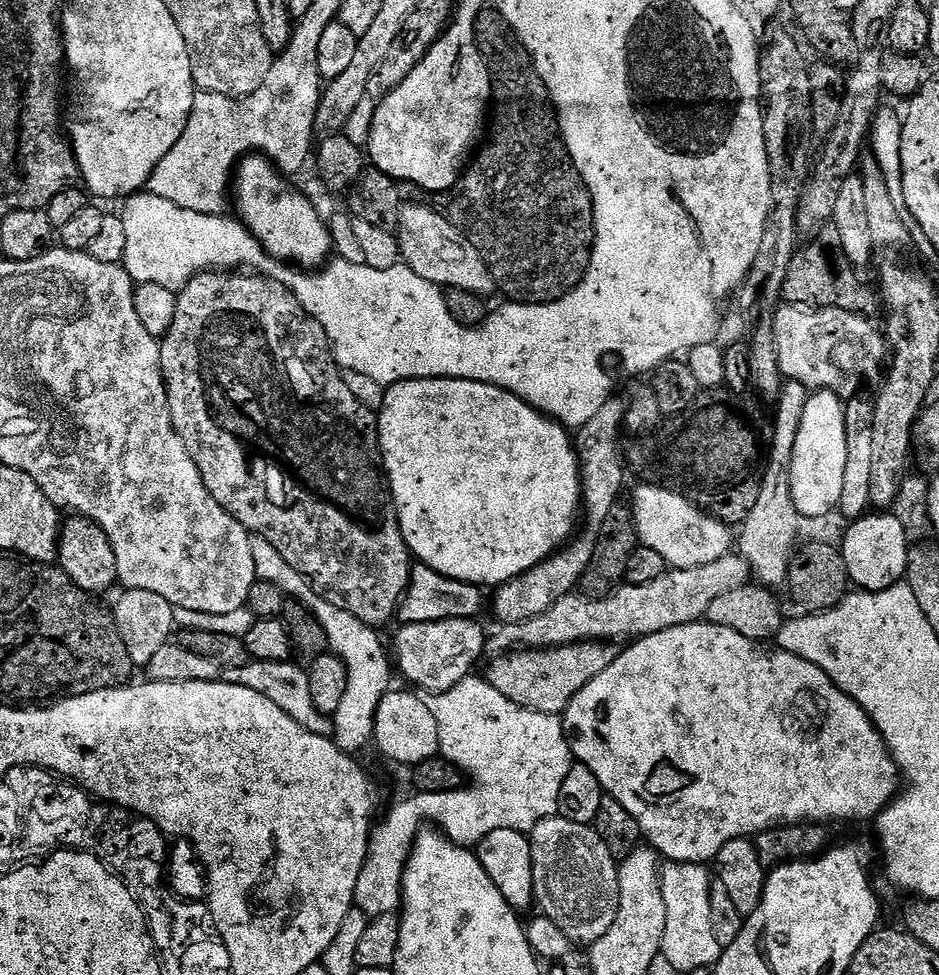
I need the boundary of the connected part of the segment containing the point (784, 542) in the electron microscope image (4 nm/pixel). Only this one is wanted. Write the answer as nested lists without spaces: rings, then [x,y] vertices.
[[[788,380],[780,390],[775,403],[776,416],[771,421],[772,442],[768,453],[768,469],[762,478],[762,494],[758,503],[738,528],[738,554],[748,563],[751,579],[757,585],[776,590],[787,581],[788,568],[797,551],[796,539],[800,536],[802,517],[794,506],[794,494],[790,490],[790,466],[794,454],[794,438],[802,426],[802,414],[806,410],[810,392],[804,385]]]

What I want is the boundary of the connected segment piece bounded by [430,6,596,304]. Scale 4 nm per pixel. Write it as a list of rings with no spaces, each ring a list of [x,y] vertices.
[[[495,6],[483,8],[478,14],[476,41],[492,79],[491,103],[497,124],[493,128],[491,125],[492,141],[479,149],[480,157],[478,152],[459,182],[448,192],[433,195],[430,204],[446,218],[446,222],[450,222],[450,226],[458,229],[471,242],[474,250],[478,250],[490,274],[496,279],[497,289],[501,293],[504,291],[509,301],[549,304],[574,291],[588,272],[592,247],[596,245],[592,196],[568,156],[552,97],[538,70],[532,65],[532,56]]]

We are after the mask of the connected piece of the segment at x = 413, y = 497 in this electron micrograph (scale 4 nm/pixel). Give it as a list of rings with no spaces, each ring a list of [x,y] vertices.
[[[434,378],[433,380],[404,380],[401,384],[391,385],[384,393],[384,401],[378,413],[378,423],[380,426],[380,453],[384,459],[384,471],[388,477],[388,485],[392,488],[392,500],[396,503],[396,513],[400,519],[400,529],[404,535],[404,541],[408,544],[408,550],[419,563],[430,566],[434,570],[438,570],[438,574],[442,574],[446,578],[454,578],[458,582],[466,582],[477,586],[485,586],[484,584],[492,584],[491,586],[499,586],[510,582],[514,578],[518,578],[522,574],[526,574],[534,566],[538,566],[551,556],[553,552],[564,547],[573,539],[574,533],[577,531],[576,519],[582,516],[582,493],[580,491],[580,460],[576,456],[576,446],[573,437],[570,435],[569,429],[559,424],[557,420],[552,420],[549,416],[544,416],[536,408],[532,408],[522,398],[518,398],[514,394],[510,394],[506,390],[502,390],[493,384],[483,384],[482,382],[474,382],[473,380],[451,380],[450,378]]]

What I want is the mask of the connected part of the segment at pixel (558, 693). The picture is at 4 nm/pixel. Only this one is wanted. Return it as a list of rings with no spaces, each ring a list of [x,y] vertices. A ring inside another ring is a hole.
[[[589,642],[587,644],[567,644],[561,648],[525,648],[505,652],[497,656],[488,668],[486,679],[498,690],[506,694],[510,702],[542,714],[560,716],[567,710],[568,703],[587,684],[594,682],[606,666],[616,661],[618,648],[612,642]]]

